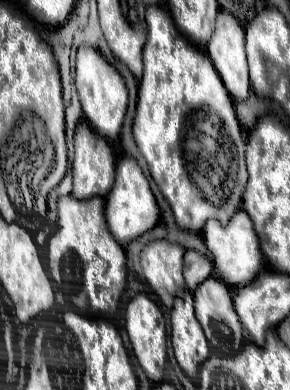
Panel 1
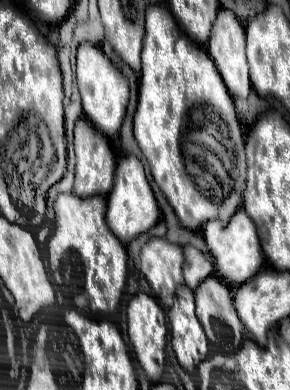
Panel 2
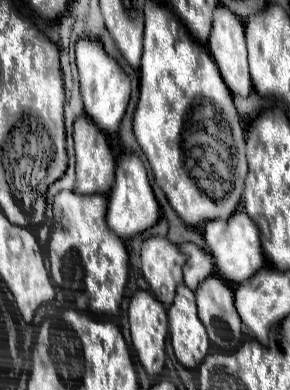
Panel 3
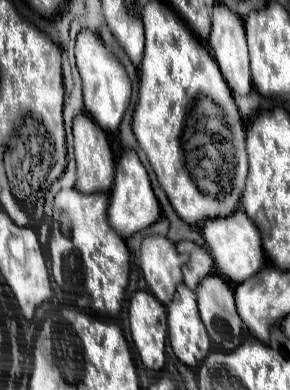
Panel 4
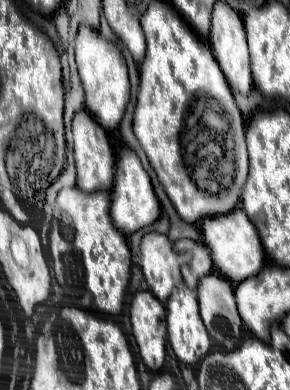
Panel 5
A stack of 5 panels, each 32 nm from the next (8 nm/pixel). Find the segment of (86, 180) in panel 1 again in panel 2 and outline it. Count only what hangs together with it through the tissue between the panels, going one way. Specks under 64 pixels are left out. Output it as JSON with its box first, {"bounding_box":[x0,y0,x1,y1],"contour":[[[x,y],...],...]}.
{"bounding_box":[74,118,114,196],"contour":[[[86,118],[76,122],[74,130],[76,148],[76,176],[74,192],[76,196],[106,196],[112,190],[114,180],[114,154],[108,140],[88,124]]]}

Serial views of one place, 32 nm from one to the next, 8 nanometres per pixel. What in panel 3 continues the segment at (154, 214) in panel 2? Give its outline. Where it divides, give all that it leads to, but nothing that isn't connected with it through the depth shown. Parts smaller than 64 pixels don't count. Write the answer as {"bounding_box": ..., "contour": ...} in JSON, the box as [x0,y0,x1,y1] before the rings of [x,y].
{"bounding_box":[106,154,160,242],"contour":[[[124,154],[116,166],[116,180],[114,180],[112,192],[108,196],[106,222],[108,222],[110,230],[120,240],[128,242],[128,238],[152,228],[158,222],[158,218],[160,218],[160,206],[158,206],[154,192],[150,188],[144,164],[140,162],[140,158],[136,154]]]}

